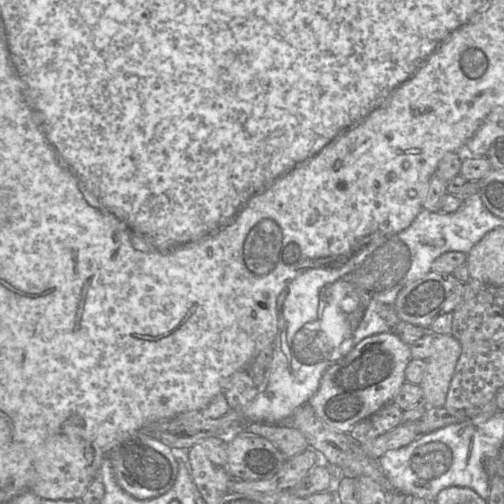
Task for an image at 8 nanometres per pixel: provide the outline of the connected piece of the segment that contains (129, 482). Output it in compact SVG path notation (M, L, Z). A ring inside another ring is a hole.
M140 429L130 435L122 435L106 454L116 483L127 494L139 500L156 498L168 492L176 480L179 468L171 449L146 435L145 431L146 429Z

